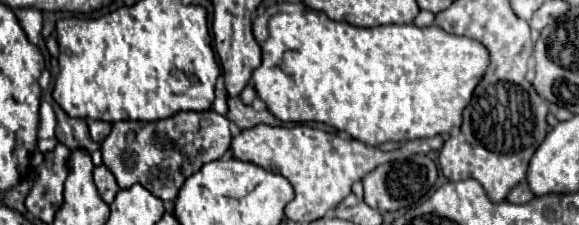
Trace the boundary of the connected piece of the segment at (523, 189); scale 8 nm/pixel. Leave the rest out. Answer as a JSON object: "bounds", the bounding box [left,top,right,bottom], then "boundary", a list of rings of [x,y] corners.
{"bounds":[506,183,534,203],"boundary":[[[518,183],[506,197],[510,203],[528,203],[528,199],[534,199],[534,193],[528,189],[528,183]]]}

